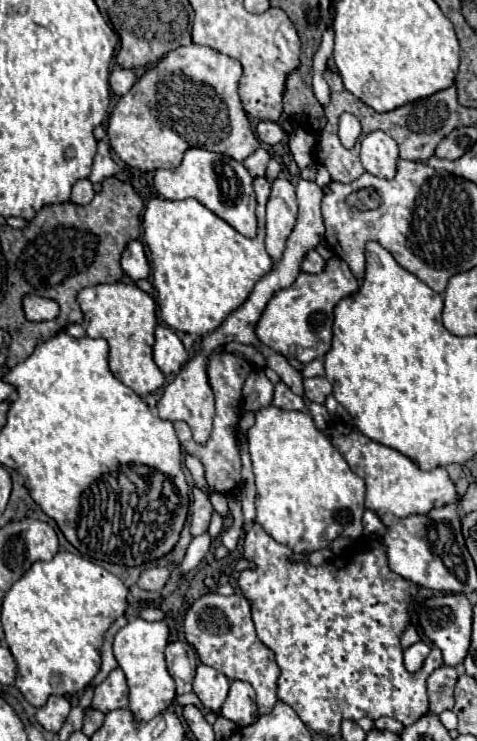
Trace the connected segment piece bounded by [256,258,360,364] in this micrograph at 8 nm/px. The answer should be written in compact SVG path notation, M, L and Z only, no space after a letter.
M330 258L326 268L318 274L308 274L300 270L292 286L278 290L270 298L256 328L260 342L272 348L274 352L284 354L286 358L294 358L302 364L312 362L316 358L322 360L332 344L334 306L338 304L338 300L358 292L358 284L360 282L354 278L342 258Z

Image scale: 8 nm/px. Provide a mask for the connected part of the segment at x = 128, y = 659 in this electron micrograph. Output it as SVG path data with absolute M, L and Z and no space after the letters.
M142 618L130 620L114 636L114 656L118 660L118 666L126 674L128 688L130 688L128 708L132 710L136 720L146 722L156 714L164 712L174 702L176 686L166 670L166 660L164 660L164 650L168 642L170 642L170 630L166 622L148 622Z

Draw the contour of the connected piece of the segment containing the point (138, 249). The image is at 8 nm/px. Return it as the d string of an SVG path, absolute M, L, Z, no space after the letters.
M134 240L128 244L128 248L124 250L122 254L122 268L124 272L134 280L142 280L142 278L148 278L150 276L150 264L146 260L146 254L144 254L144 246Z

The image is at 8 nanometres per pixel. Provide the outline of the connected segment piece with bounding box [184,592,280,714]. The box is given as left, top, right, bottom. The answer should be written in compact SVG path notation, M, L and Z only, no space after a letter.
M210 592L198 598L186 614L184 632L188 644L196 650L202 664L212 666L230 680L250 682L256 690L260 714L272 712L274 704L278 702L276 680L280 676L280 668L274 660L274 652L258 640L250 616L250 602L244 596L220 596Z

